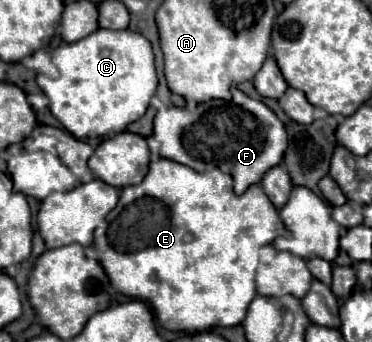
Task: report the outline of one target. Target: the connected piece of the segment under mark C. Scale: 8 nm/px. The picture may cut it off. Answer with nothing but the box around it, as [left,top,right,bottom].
[36,28,158,138]

